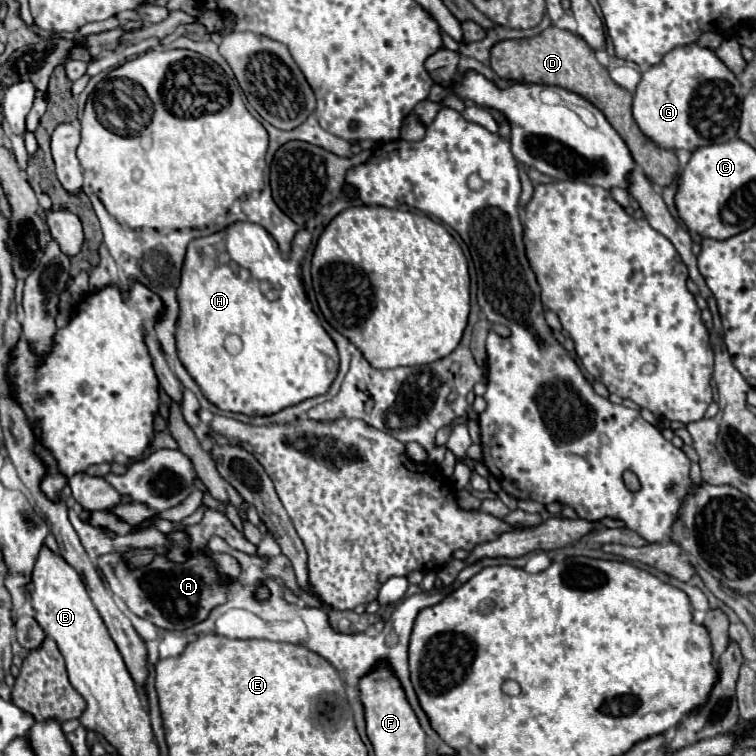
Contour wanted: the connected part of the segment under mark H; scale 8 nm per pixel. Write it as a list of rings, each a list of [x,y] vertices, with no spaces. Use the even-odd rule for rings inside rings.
[[[235,222],[231,226],[227,226],[221,232],[215,232],[207,238],[197,238],[193,242],[189,242],[187,246],[187,254],[185,254],[185,262],[183,262],[183,270],[181,270],[181,284],[177,288],[177,302],[181,306],[181,318],[177,318],[177,354],[185,366],[185,370],[189,370],[191,378],[197,382],[197,386],[201,386],[201,392],[205,394],[205,398],[215,404],[221,410],[227,412],[241,412],[247,416],[269,416],[275,414],[287,406],[299,404],[307,398],[325,394],[331,386],[331,382],[337,376],[337,368],[339,368],[339,356],[337,356],[337,348],[335,342],[331,340],[331,336],[323,330],[323,326],[319,324],[319,318],[315,316],[311,302],[303,290],[301,284],[301,268],[299,262],[293,264],[291,260],[285,260],[279,252],[279,246],[275,242],[275,238],[259,224],[251,224],[251,222]],[[227,334],[237,334],[243,340],[243,350],[237,356],[231,356],[225,348],[223,348],[223,340]]]

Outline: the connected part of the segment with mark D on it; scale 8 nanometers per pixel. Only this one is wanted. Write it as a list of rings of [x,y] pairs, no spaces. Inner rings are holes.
[[[549,26],[533,38],[501,40],[491,48],[491,68],[499,78],[505,78],[505,80],[561,86],[565,90],[577,92],[579,96],[593,102],[605,114],[605,118],[621,134],[621,138],[625,140],[625,144],[629,146],[631,154],[633,154],[633,160],[643,168],[643,172],[649,180],[653,180],[657,186],[663,188],[677,174],[679,162],[677,162],[675,152],[655,146],[649,138],[645,138],[645,134],[641,134],[641,130],[631,114],[633,96],[611,80],[609,72],[597,62],[595,52],[581,36],[577,36],[569,30],[561,30],[557,26]]]

